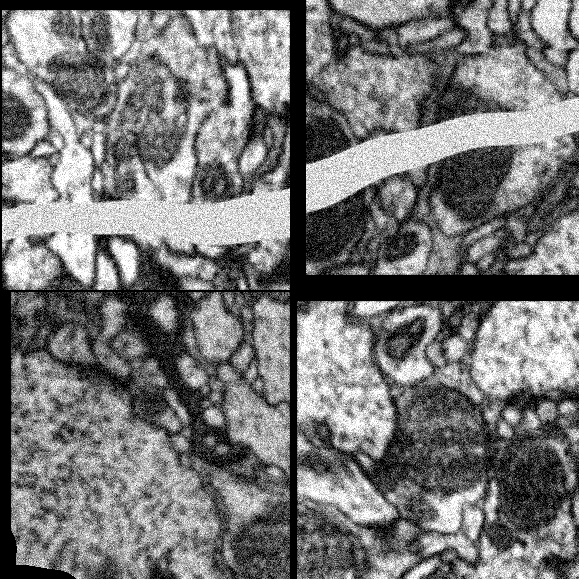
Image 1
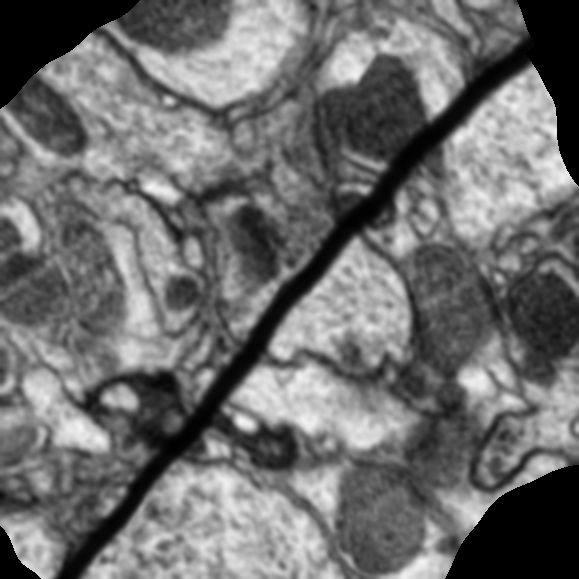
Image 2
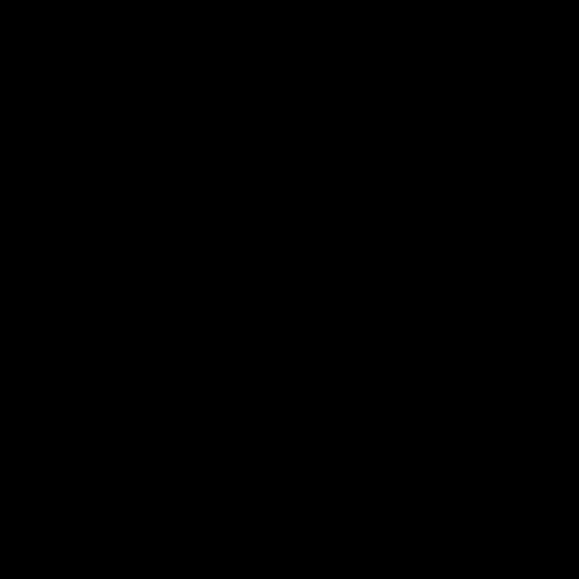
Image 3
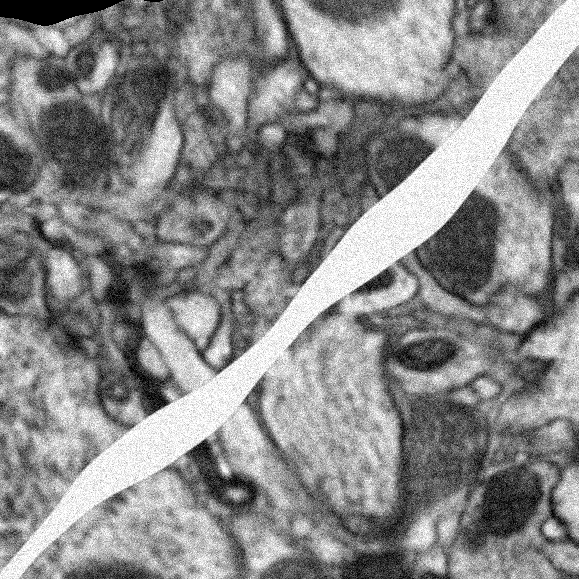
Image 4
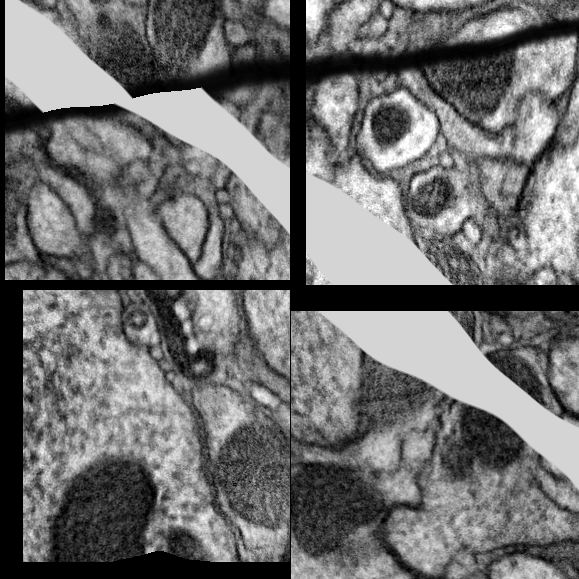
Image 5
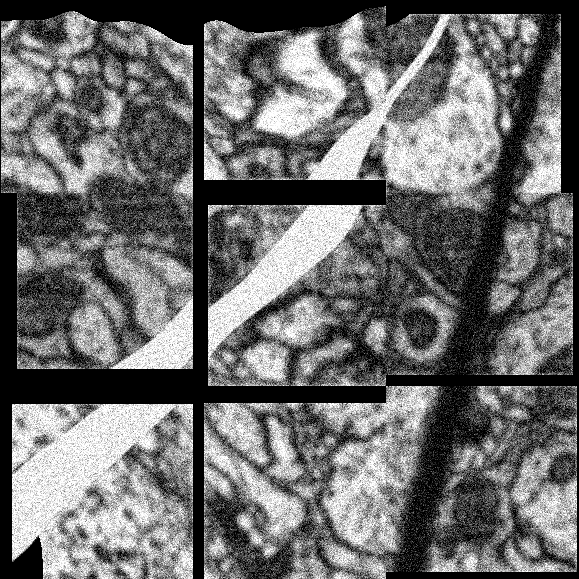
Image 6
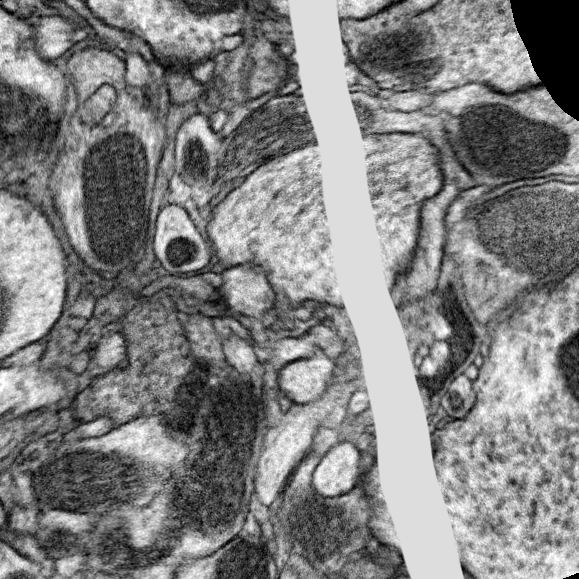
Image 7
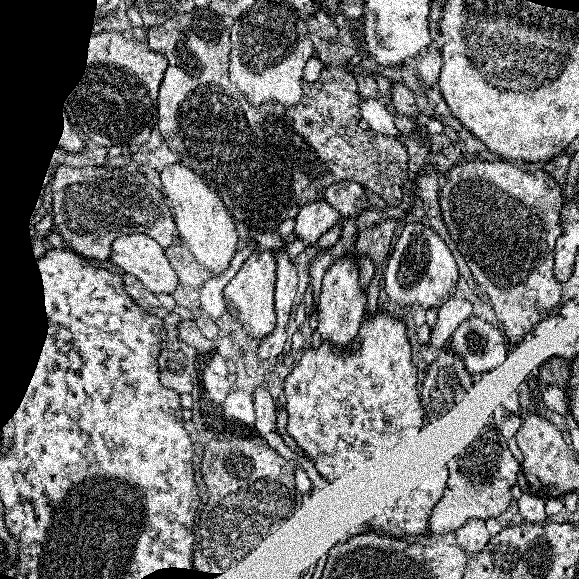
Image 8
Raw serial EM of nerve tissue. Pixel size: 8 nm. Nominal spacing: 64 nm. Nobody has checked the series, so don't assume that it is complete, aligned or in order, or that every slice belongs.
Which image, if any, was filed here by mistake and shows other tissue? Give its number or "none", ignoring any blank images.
none

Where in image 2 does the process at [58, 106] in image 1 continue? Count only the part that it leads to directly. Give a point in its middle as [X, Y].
[53, 353]

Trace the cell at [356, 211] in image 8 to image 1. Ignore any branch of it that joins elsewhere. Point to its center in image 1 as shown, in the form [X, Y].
[222, 135]

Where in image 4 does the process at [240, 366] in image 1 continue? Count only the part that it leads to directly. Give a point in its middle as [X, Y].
[221, 349]

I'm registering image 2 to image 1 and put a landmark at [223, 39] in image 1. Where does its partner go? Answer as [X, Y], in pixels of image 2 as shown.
[119, 169]

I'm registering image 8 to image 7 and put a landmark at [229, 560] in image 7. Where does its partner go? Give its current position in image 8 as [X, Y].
[141, 101]

